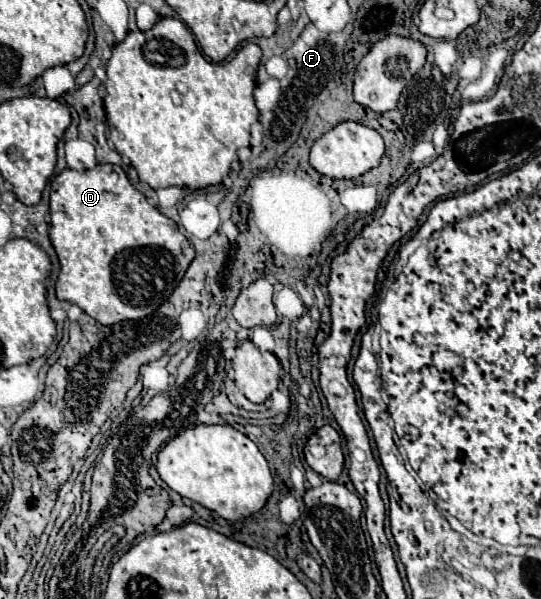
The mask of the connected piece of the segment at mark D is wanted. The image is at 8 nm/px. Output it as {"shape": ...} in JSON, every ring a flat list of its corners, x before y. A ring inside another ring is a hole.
{"shape":[[97,164,97,168,81,172,67,168,51,180,49,238,61,264,55,286,57,298,77,304,85,314,105,326,151,316,177,288,195,256,193,246,177,230,177,224,151,206,129,184,121,166,115,164]]}

